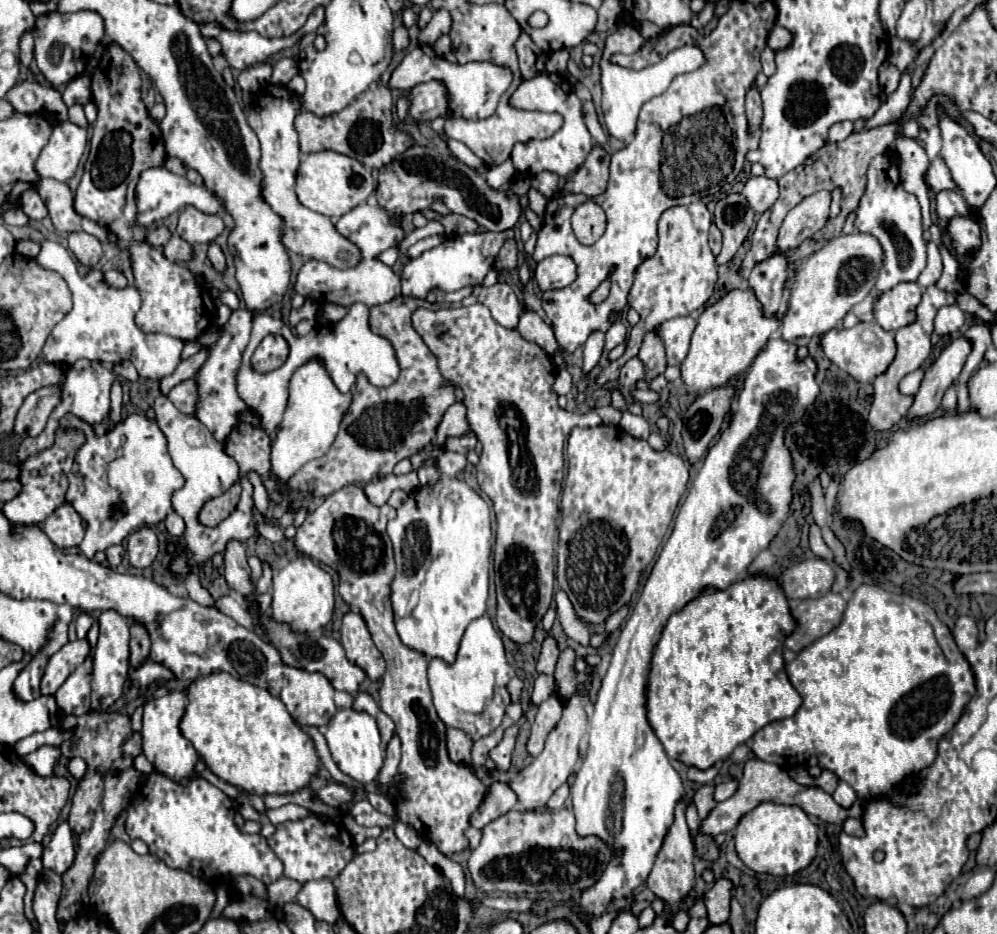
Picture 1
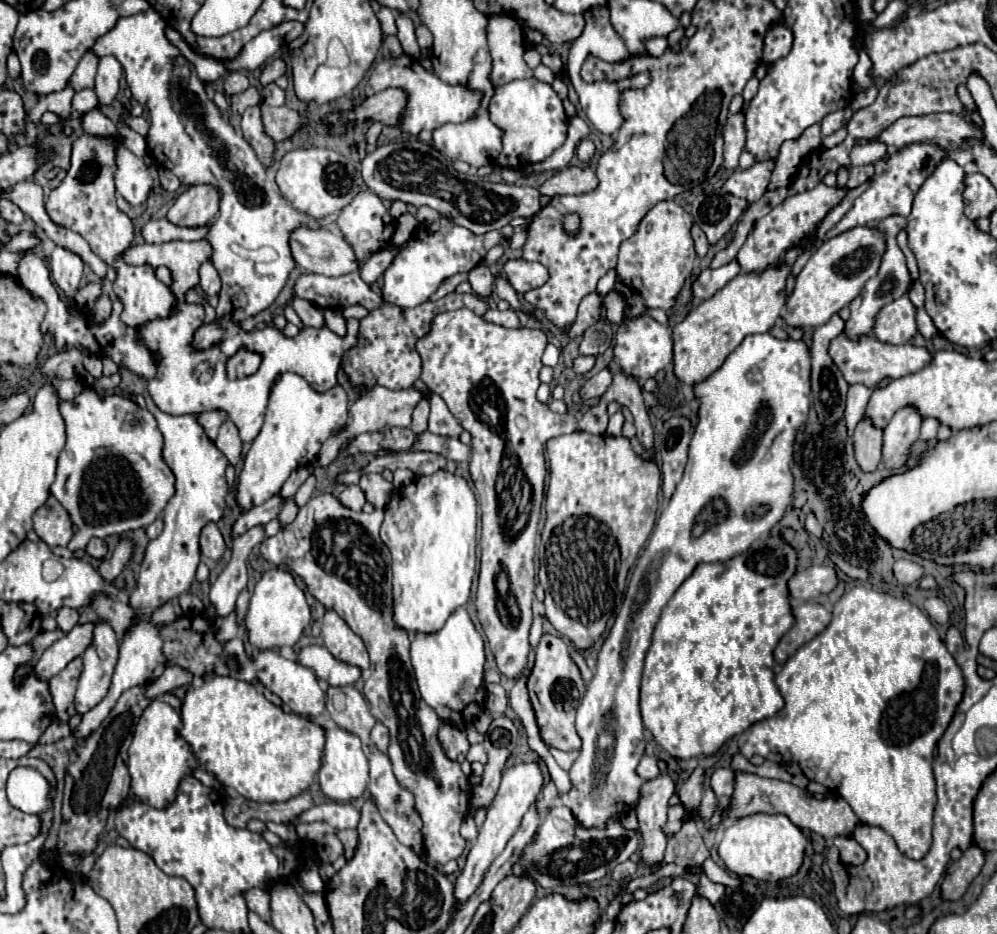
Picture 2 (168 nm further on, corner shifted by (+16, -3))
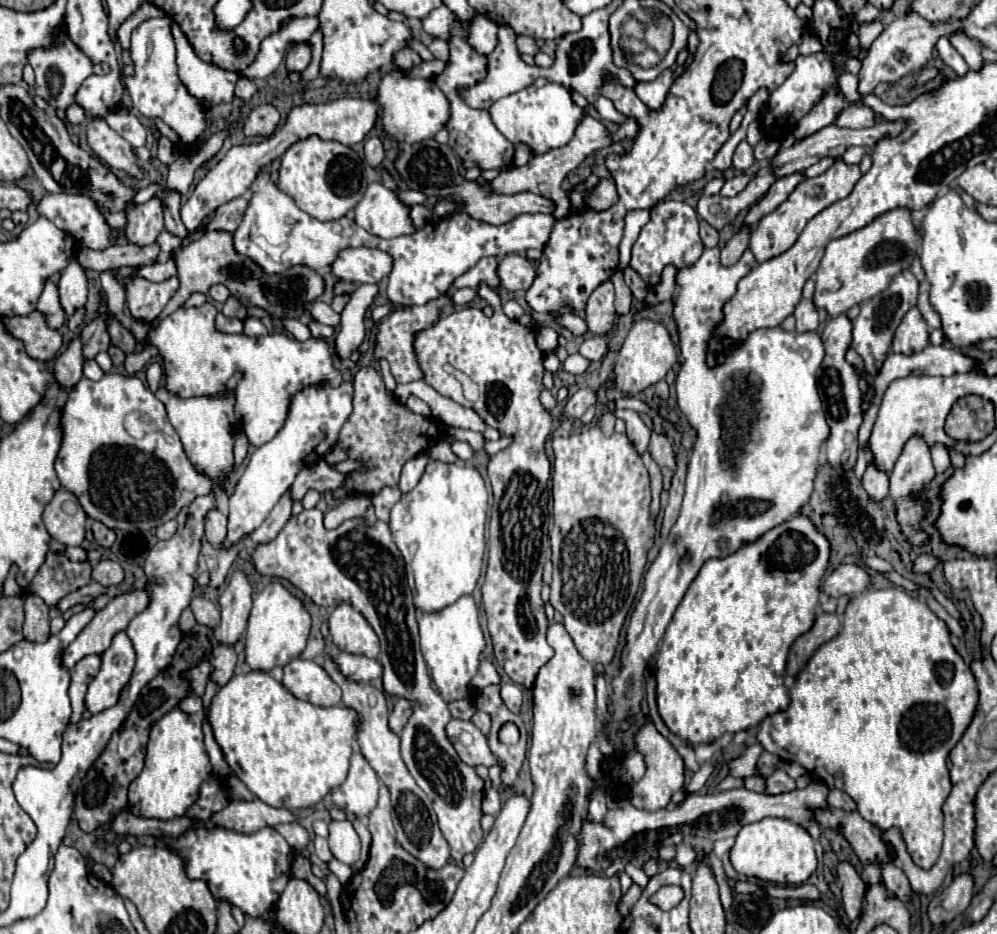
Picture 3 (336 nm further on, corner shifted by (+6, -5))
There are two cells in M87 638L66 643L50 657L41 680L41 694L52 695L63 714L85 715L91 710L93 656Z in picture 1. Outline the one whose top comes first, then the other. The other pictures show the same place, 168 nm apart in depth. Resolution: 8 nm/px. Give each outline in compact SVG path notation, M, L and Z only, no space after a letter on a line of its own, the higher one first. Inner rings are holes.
M87 638L66 643L55 655L50 657L41 680L41 694L52 695L68 679L76 667L92 655Z
M90 655L76 667L54 694L56 704L63 714L85 715L91 710L91 679L93 656Z

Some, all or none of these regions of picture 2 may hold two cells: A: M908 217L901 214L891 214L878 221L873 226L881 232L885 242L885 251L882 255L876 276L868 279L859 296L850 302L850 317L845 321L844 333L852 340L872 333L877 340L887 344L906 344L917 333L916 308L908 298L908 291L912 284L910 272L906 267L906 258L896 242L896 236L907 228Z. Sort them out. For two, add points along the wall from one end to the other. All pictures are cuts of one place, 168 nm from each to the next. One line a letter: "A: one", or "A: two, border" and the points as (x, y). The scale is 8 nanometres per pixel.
A: two, border (906, 295), (896, 297), (886, 303), (876, 313), (874, 323), (870, 329), (871, 332)

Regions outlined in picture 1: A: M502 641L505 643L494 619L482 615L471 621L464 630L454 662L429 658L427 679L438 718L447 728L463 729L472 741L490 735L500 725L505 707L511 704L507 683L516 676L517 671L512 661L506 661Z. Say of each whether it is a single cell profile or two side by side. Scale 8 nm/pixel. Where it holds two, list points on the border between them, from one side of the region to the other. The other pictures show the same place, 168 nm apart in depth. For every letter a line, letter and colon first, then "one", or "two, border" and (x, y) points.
A: one

